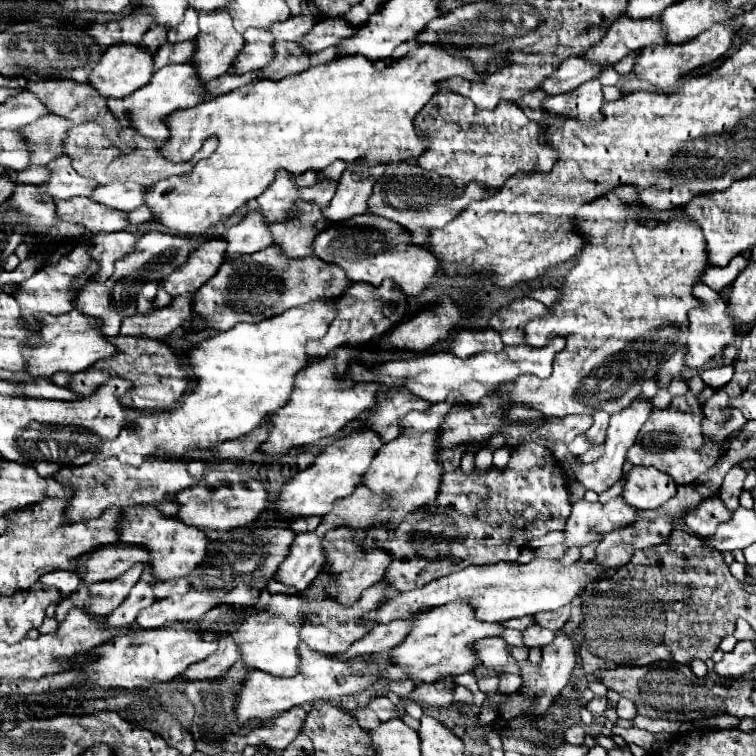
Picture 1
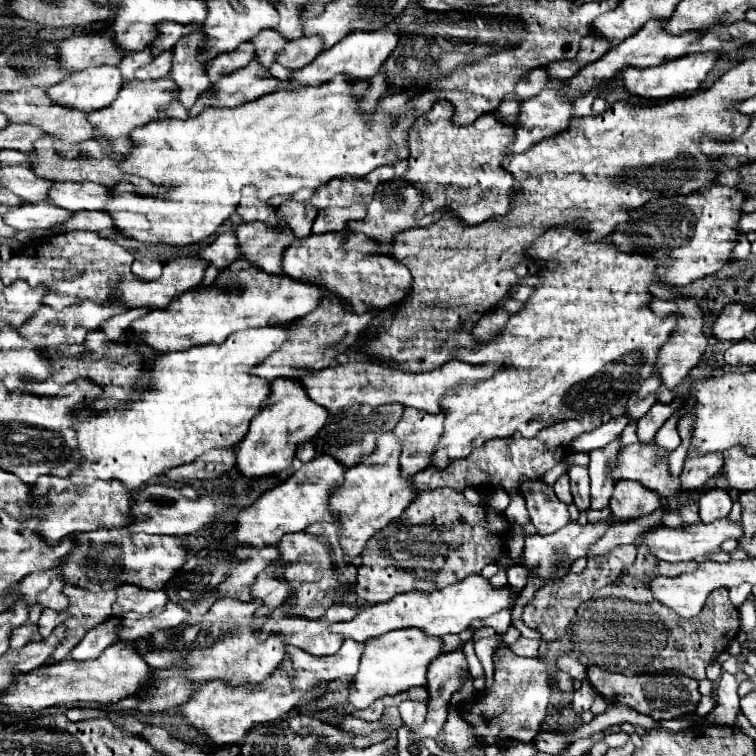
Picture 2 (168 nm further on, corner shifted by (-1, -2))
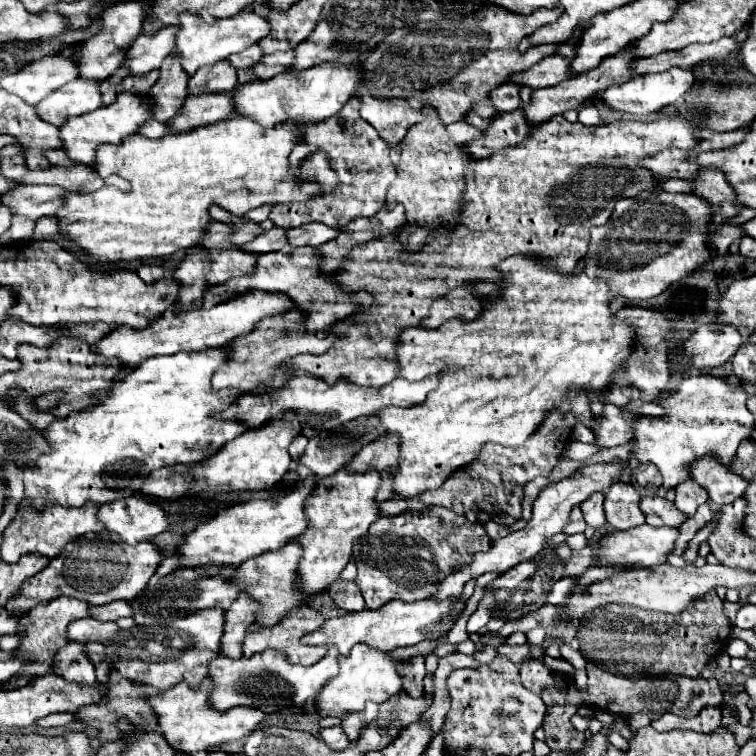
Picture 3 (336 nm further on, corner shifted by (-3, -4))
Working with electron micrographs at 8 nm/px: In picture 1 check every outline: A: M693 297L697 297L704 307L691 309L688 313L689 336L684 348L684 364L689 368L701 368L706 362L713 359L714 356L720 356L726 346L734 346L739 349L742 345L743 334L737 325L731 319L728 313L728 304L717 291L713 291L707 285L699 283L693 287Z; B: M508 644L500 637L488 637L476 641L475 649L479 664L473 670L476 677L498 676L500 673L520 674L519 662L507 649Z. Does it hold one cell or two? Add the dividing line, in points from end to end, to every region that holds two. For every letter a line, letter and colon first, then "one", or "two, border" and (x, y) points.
A: one
B: one

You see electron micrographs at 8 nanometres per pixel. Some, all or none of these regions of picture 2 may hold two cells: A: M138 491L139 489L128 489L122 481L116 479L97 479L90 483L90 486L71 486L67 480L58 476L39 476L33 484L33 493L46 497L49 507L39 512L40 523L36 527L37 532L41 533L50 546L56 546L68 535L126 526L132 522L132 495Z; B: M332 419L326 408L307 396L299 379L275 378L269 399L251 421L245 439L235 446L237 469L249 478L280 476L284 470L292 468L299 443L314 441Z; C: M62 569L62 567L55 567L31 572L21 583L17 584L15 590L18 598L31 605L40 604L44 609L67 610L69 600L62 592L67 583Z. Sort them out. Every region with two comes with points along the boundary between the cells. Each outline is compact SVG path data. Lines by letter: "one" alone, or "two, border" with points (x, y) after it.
A: one
B: one
C: one

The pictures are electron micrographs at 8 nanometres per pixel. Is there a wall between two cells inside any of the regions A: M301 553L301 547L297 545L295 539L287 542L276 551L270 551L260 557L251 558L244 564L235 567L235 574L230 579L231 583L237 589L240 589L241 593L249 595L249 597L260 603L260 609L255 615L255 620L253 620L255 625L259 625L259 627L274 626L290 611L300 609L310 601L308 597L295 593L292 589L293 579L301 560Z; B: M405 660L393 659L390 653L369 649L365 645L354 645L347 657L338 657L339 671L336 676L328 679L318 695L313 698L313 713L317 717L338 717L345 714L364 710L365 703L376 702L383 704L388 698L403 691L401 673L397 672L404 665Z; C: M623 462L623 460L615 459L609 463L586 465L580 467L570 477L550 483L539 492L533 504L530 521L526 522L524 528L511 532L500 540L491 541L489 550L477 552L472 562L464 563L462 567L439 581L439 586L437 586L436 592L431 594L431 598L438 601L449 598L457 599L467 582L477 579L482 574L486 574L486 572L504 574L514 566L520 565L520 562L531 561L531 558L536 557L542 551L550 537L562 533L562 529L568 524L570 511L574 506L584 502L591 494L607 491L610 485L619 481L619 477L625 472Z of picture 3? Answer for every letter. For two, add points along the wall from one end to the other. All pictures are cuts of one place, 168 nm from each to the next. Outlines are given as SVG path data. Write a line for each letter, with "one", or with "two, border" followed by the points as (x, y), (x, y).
A: one
B: one
C: one

